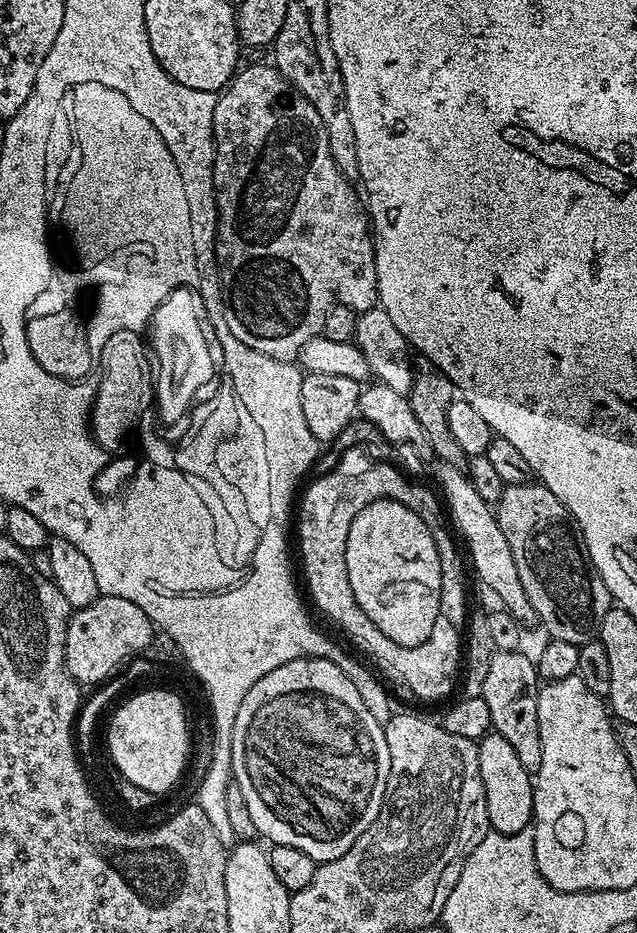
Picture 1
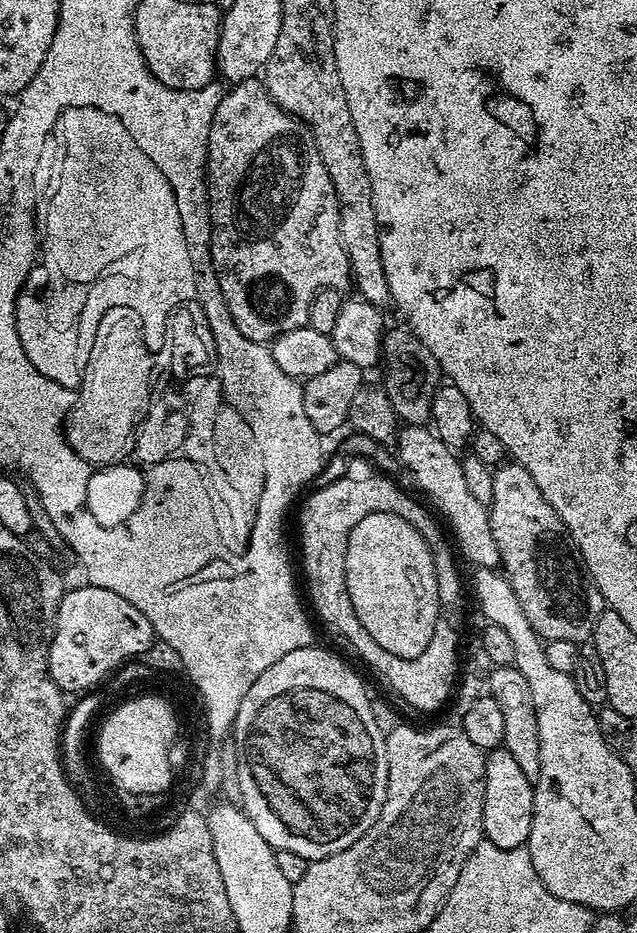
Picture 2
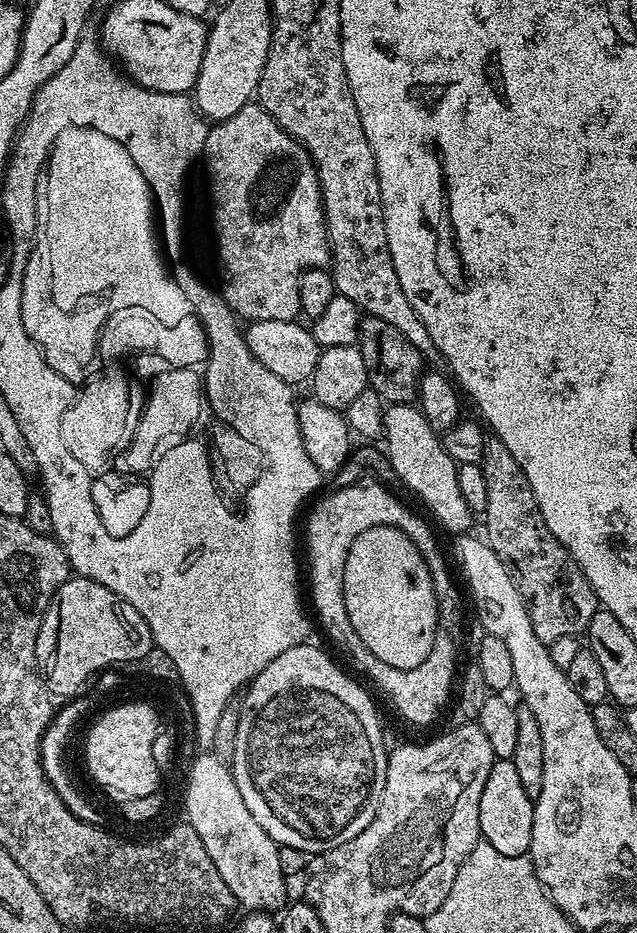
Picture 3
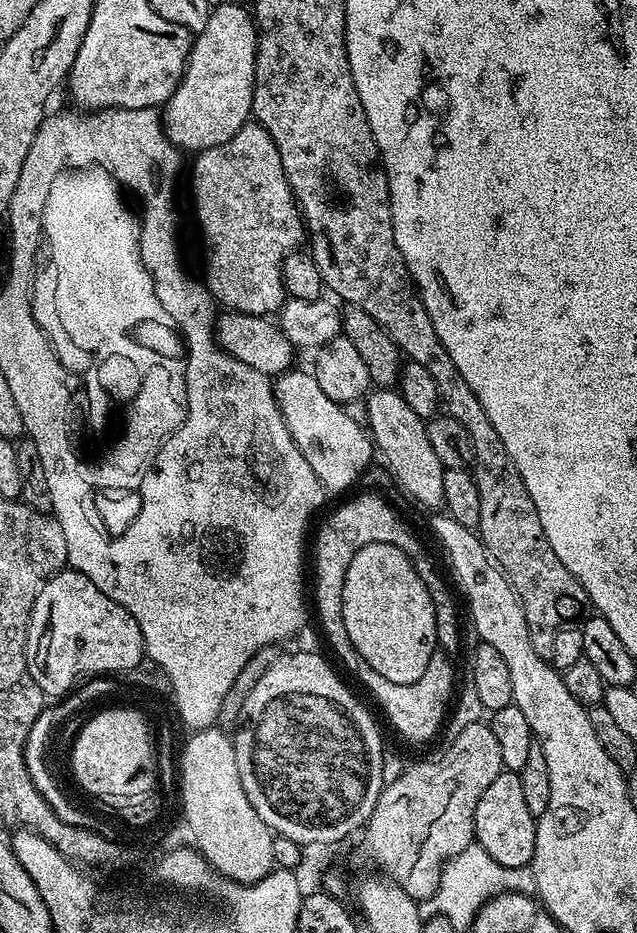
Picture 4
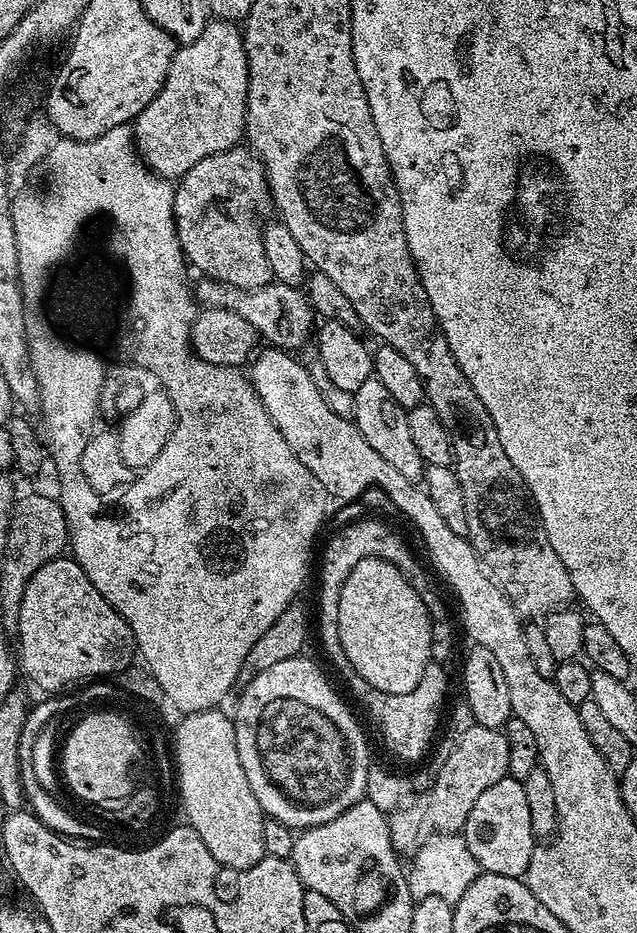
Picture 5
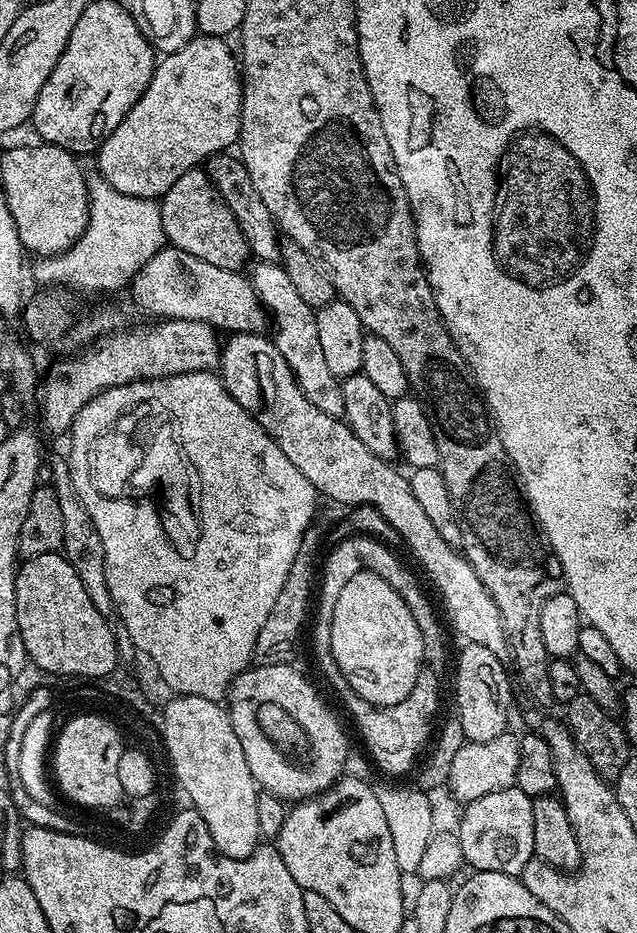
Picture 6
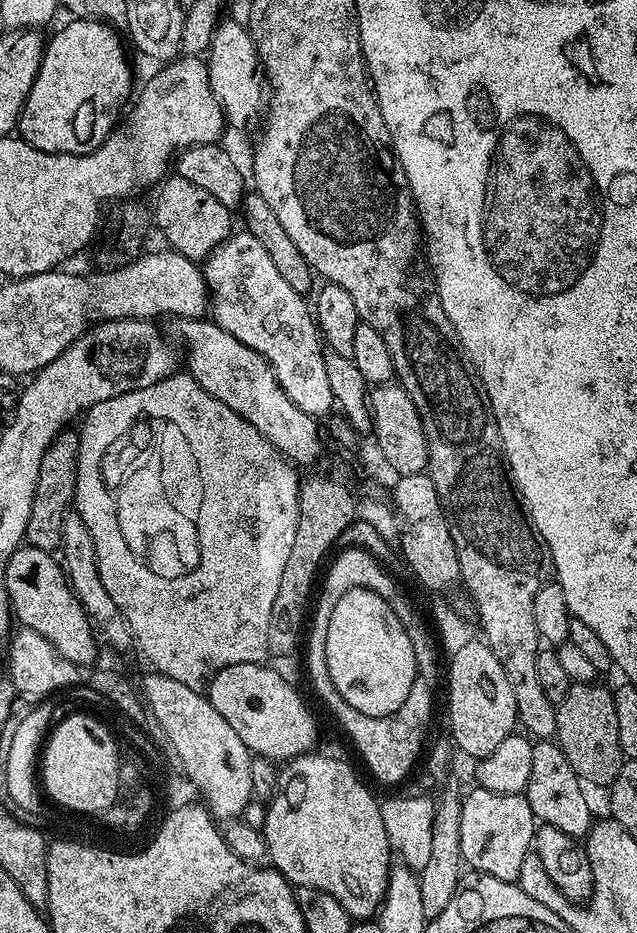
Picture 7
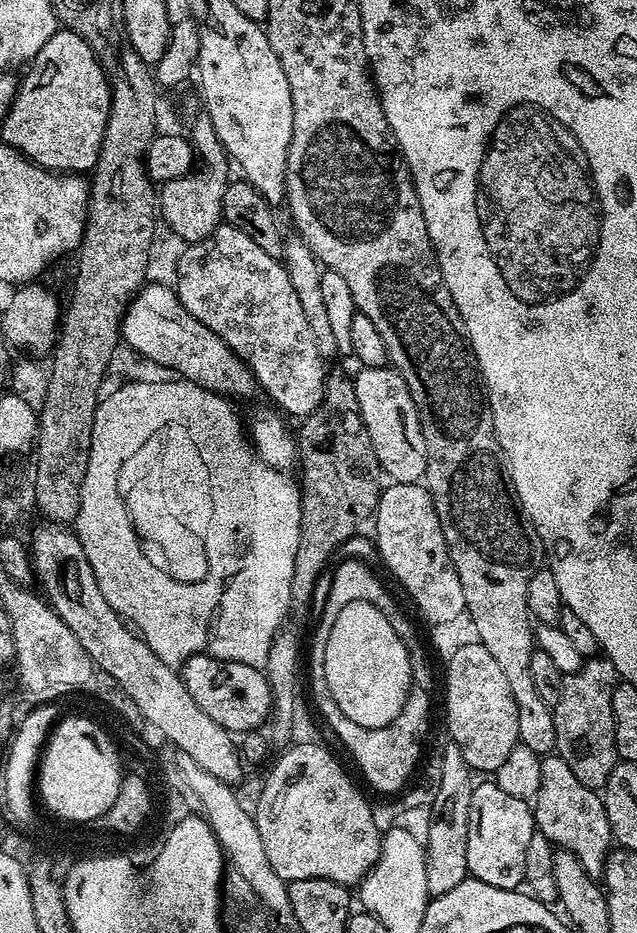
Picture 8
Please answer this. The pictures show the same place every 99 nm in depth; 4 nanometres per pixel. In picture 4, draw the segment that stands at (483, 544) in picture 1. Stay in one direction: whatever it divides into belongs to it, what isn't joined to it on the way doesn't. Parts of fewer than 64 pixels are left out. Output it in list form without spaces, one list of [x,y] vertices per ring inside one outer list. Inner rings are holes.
[[[376,388],[375,390],[369,391],[366,397],[366,414],[368,415],[366,427],[372,437],[375,451],[378,453],[379,459],[382,461],[384,467],[388,469],[388,473],[396,481],[397,489],[401,493],[404,491],[406,495],[413,496],[424,508],[436,508],[432,510],[443,509],[444,495],[442,494],[442,478],[444,477],[445,468],[442,466],[442,462],[438,462],[438,454],[434,454],[434,449],[430,446],[430,438],[426,438],[426,422],[422,418],[418,418],[418,414],[414,414],[414,410],[410,410],[410,406],[406,406],[406,398],[402,398],[399,391],[393,390],[392,388]]]

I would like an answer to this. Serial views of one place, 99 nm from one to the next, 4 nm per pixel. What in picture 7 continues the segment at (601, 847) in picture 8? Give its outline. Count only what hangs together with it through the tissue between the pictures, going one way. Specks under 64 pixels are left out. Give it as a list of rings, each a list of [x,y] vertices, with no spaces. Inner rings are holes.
[[[555,739],[536,740],[532,746],[530,782],[522,793],[528,801],[533,817],[540,824],[558,826],[558,830],[562,830],[564,834],[577,838],[587,837],[594,823],[594,815],[592,816],[592,808],[588,805],[588,796],[584,791],[585,785],[580,777],[574,774],[574,766],[566,762],[566,754],[562,754]]]

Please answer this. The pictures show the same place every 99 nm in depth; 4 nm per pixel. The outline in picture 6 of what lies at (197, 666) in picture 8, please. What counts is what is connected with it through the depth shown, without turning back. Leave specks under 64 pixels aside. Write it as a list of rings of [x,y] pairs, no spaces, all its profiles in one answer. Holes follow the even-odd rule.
[[[292,664],[278,666],[252,666],[240,673],[232,682],[226,697],[228,717],[242,742],[242,754],[246,754],[246,766],[263,791],[272,792],[285,802],[311,800],[328,791],[345,775],[344,763],[348,760],[348,740],[344,728],[336,716],[324,705],[316,688]]]

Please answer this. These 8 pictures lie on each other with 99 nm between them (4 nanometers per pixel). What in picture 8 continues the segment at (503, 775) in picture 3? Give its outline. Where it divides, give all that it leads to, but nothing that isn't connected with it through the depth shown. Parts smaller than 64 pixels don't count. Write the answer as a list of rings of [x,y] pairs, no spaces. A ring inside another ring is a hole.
[[[494,782],[477,783],[470,798],[470,834],[466,842],[466,862],[471,879],[486,882],[486,886],[519,889],[524,884],[526,870],[526,849],[530,838],[534,835],[534,812],[529,801],[514,798],[514,794],[506,794]]]

